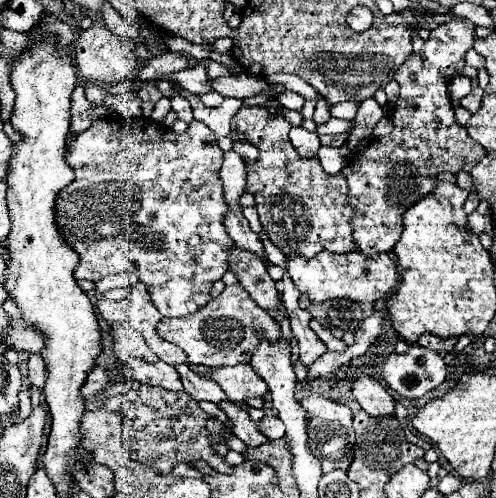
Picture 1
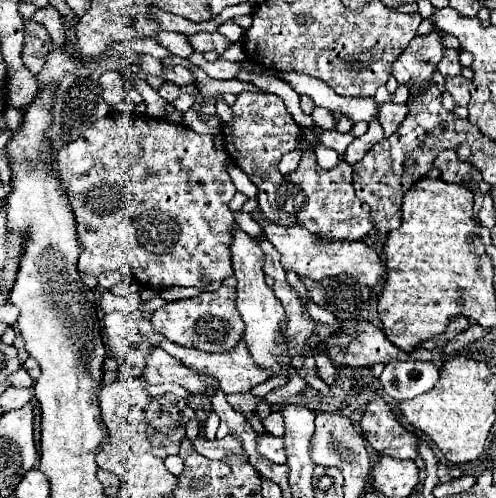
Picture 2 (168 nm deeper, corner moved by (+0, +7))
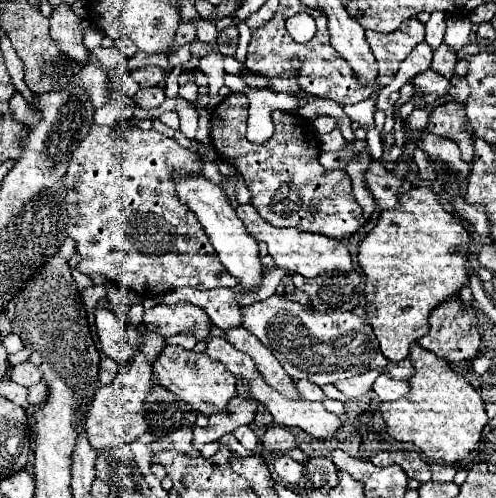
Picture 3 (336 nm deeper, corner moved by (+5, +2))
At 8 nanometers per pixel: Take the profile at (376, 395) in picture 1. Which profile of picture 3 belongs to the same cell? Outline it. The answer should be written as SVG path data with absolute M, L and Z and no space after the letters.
M377 452L371 462L375 466L391 466L397 464L405 470L405 474L417 482L431 480L431 470L427 462L417 452Z

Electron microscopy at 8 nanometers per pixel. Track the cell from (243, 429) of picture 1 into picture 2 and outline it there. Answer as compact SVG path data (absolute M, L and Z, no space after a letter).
M258 433L256 435L256 447L258 447L258 453L272 463L284 463L286 461L286 457L282 453L282 437L274 437L270 433Z

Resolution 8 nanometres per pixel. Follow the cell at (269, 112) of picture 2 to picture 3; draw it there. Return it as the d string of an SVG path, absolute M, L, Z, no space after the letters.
M231 92L225 100L221 100L211 112L211 140L217 156L225 162L231 162L237 168L237 172L243 176L247 188L253 194L251 204L257 208L257 212L273 226L295 226L303 232L325 234L337 240L345 240L351 234L355 234L365 224L365 220L363 220L363 210L353 196L351 178L347 176L345 170L327 170L319 164L319 154L321 154L319 140L315 132L309 132L313 130L313 122L293 112L277 110L273 112L275 134L265 144L253 144L245 138L247 108L249 108L249 100L241 92Z

